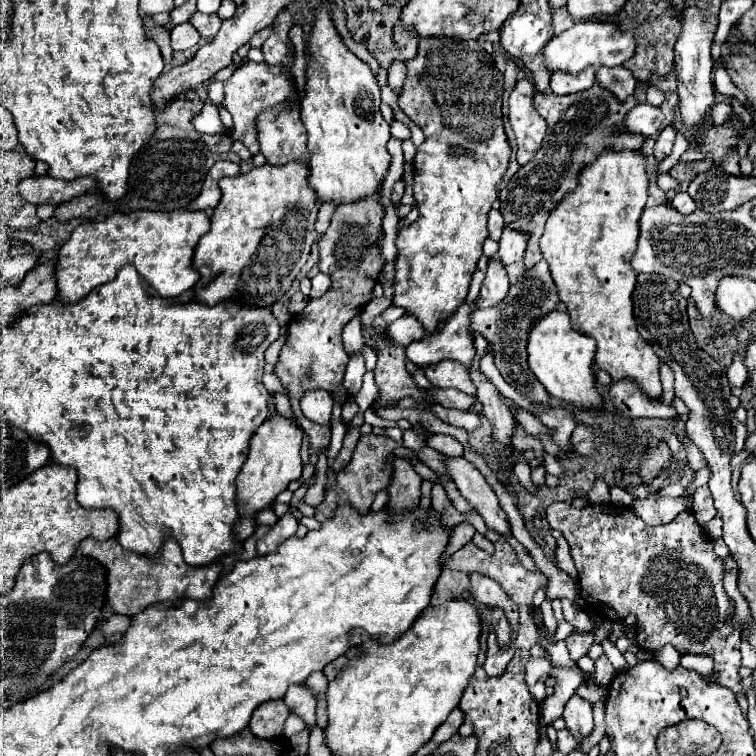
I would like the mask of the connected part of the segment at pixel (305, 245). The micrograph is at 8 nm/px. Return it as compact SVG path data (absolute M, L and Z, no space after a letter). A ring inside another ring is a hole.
M290 161L288 165L280 167L272 167L266 163L264 167L256 167L244 175L220 179L222 197L212 213L212 227L200 239L192 261L194 269L200 273L200 279L194 285L194 299L198 303L216 305L220 303L220 291L224 291L222 301L236 301L254 307L272 307L292 287L292 281L300 273L302 265L308 261L310 247L316 241L314 223L318 215L318 199L314 189L308 185L308 175L310 171L304 163ZM250 283L258 283L262 291L250 293Z

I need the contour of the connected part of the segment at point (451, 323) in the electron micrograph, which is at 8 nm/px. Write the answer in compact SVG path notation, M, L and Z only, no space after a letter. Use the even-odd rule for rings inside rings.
M464 303L450 319L446 319L436 335L426 333L424 339L408 345L406 357L420 367L440 363L442 359L456 359L470 367L470 361L476 353L470 335L470 311L472 307Z

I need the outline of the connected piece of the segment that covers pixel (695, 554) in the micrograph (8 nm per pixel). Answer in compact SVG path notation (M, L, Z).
M552 503L546 509L546 521L550 529L562 531L564 539L572 549L572 559L578 569L580 595L584 601L600 611L610 621L622 621L626 615L636 615L636 643L644 651L654 651L664 645L674 645L680 653L712 655L714 677L720 685L732 689L732 693L742 695L740 685L740 643L742 627L732 621L734 607L730 597L722 587L722 559L712 551L712 541L708 533L696 523L692 511L682 511L668 525L646 525L632 507L606 505L586 505L584 509L574 509L570 503Z

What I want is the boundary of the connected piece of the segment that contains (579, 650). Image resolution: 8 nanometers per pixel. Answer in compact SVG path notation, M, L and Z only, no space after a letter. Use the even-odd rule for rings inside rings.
M574 631L574 633L566 639L570 657L572 657L574 661L578 661L580 657L588 655L592 643L594 643L594 635L592 635L592 633L580 633L580 631Z

